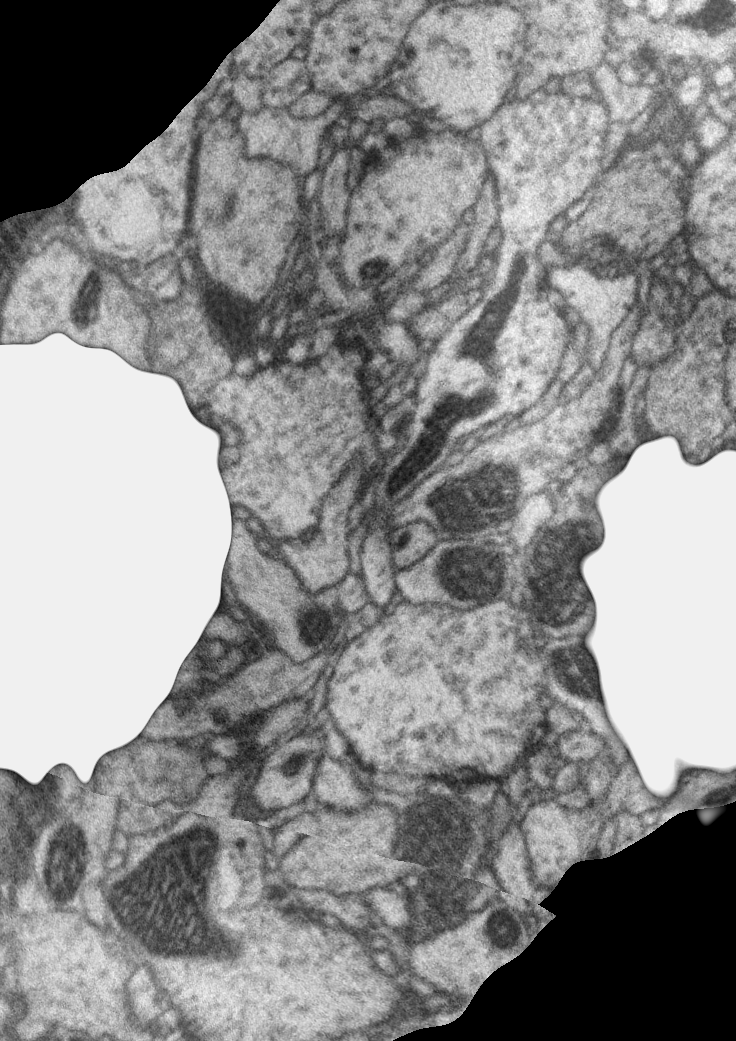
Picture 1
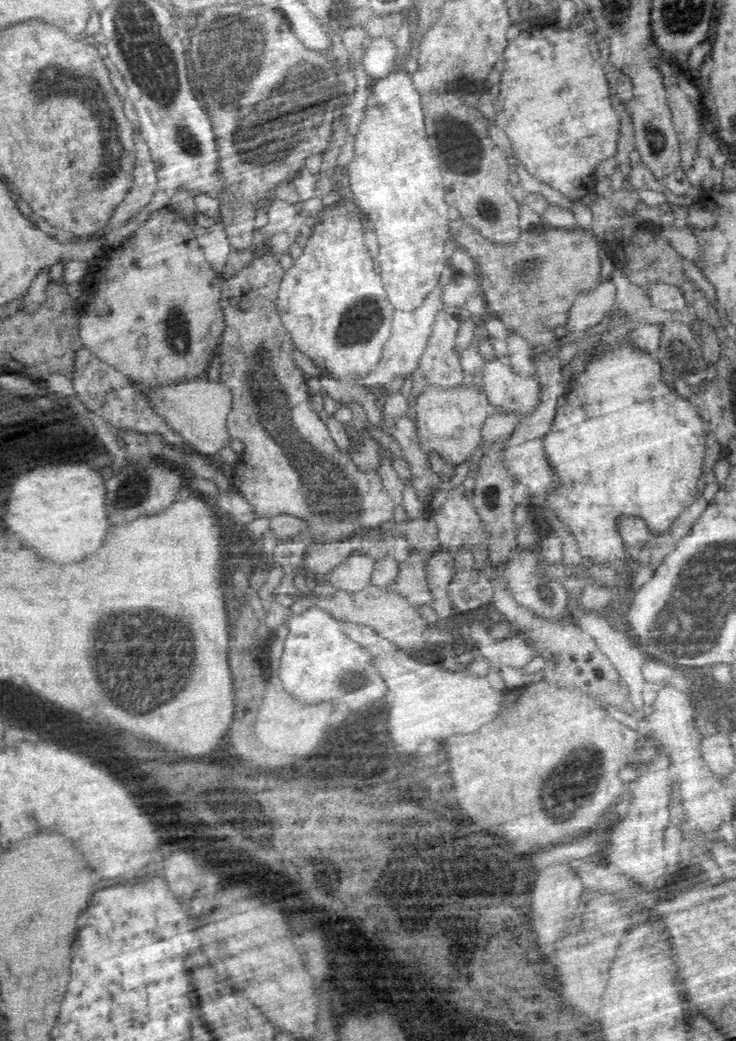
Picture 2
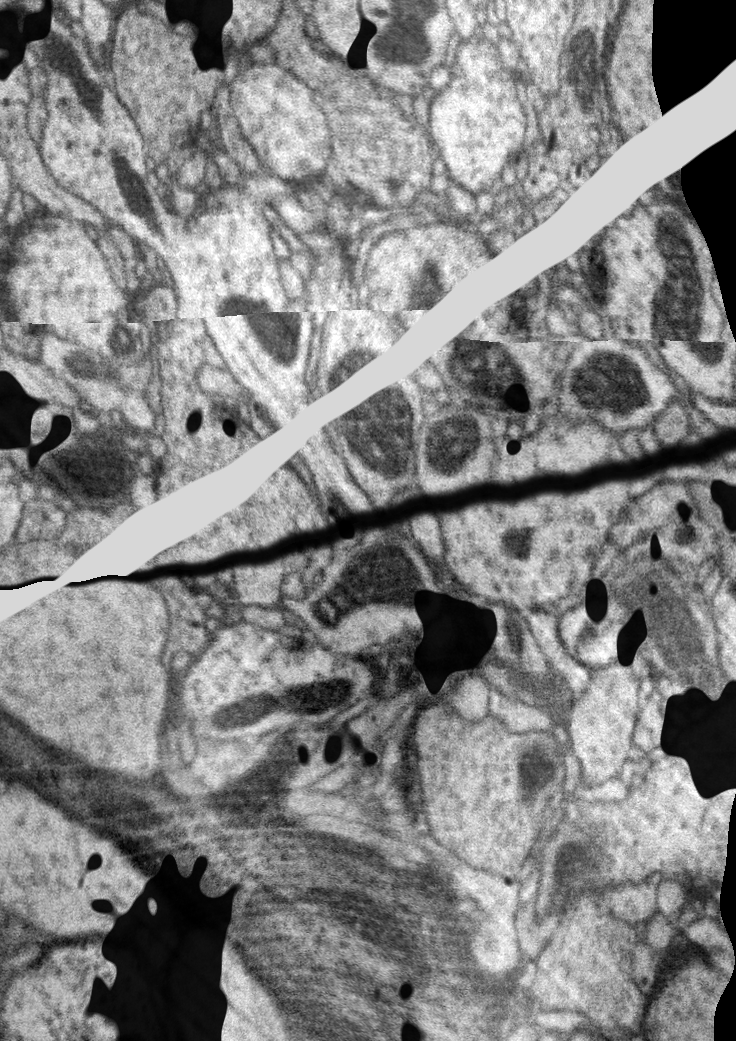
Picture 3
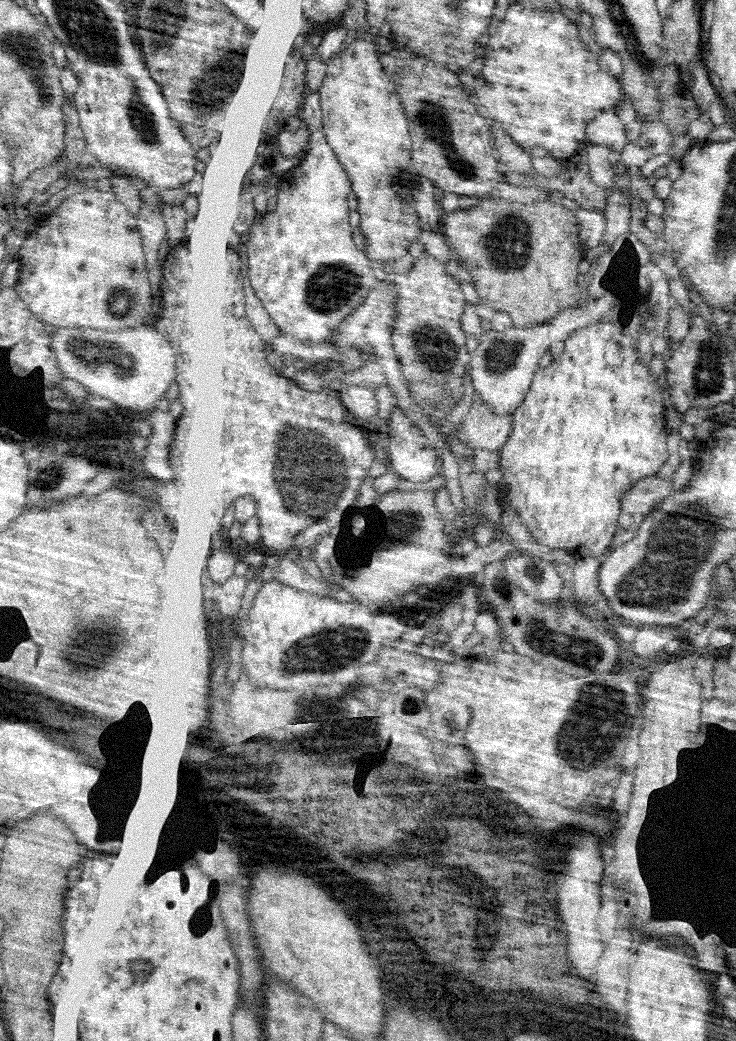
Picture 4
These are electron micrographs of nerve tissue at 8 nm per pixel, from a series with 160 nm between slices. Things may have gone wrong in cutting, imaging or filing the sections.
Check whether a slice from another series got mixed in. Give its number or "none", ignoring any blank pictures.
none

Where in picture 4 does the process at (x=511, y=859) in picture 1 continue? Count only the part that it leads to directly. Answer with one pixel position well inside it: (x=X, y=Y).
(x=646, y=497)

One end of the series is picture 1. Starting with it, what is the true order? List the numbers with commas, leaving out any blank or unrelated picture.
1, 3, 4, 2

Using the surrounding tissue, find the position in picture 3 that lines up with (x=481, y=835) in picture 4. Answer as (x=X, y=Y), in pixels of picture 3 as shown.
(x=421, y=896)

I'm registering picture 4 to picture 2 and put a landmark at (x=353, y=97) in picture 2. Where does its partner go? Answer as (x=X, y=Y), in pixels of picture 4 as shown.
(x=326, y=66)

